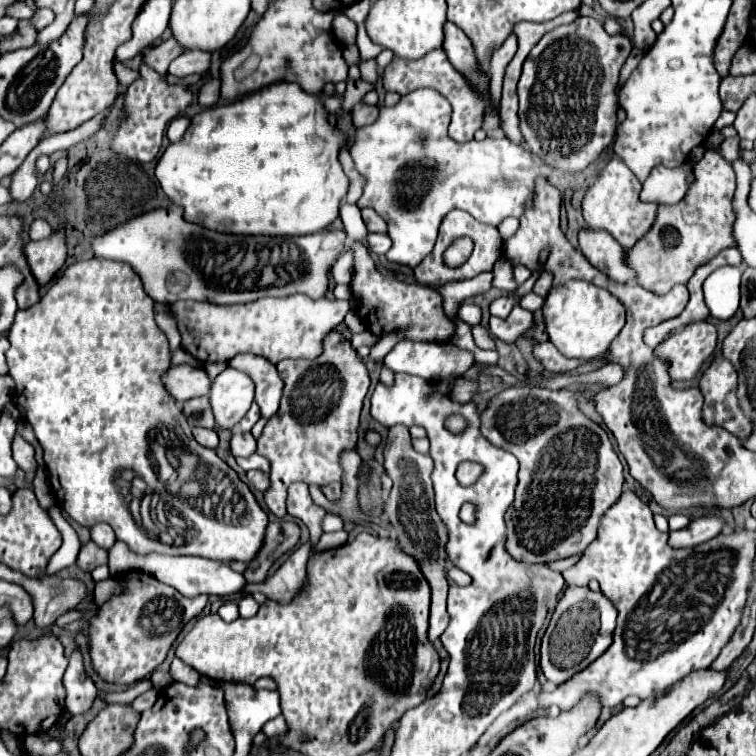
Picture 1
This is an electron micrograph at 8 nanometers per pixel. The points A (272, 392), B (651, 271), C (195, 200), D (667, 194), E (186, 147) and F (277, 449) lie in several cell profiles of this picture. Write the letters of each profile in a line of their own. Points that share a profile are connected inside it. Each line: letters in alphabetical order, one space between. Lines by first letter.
A
B
C E
D
F

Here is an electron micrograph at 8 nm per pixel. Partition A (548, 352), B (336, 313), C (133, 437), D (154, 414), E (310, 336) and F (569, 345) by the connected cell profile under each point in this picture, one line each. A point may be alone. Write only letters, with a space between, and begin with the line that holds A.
A
B E
C D
F

